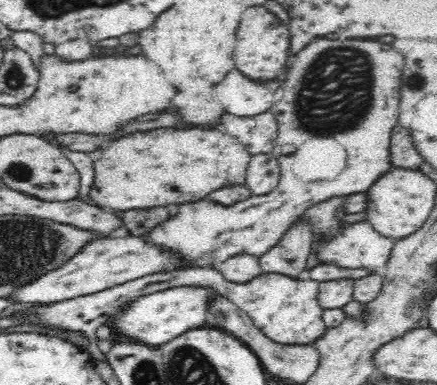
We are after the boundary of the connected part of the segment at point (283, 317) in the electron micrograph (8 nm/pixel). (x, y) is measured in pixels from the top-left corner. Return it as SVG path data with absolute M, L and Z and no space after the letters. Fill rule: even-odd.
M262 273L246 283L233 283L224 279L224 284L216 285L216 288L222 288L223 296L227 300L232 300L238 308L246 310L254 324L258 326L264 336L280 344L313 344L313 342L322 336L327 326L322 320L322 307L317 301L317 292L319 281L312 279L300 280L278 273Z

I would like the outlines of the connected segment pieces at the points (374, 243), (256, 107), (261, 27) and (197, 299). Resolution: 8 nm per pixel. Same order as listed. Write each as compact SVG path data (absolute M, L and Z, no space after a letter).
M366 221L346 224L330 240L318 246L318 258L344 268L381 272L395 241L378 234Z
M230 72L222 84L218 84L218 94L222 98L224 110L230 114L258 115L268 113L267 110L274 104L274 92L280 88L278 82L268 82L268 84L254 84L252 80L246 80L240 72Z
M262 6L248 8L242 14L236 30L236 44L234 44L234 56L232 56L236 68L240 68L254 82L268 82L284 74L291 58L289 41L291 36L286 29L287 25L288 23L278 20Z
M192 283L139 296L113 320L116 337L134 339L150 347L164 344L179 333L207 326L209 307L221 296L212 287L200 287Z

